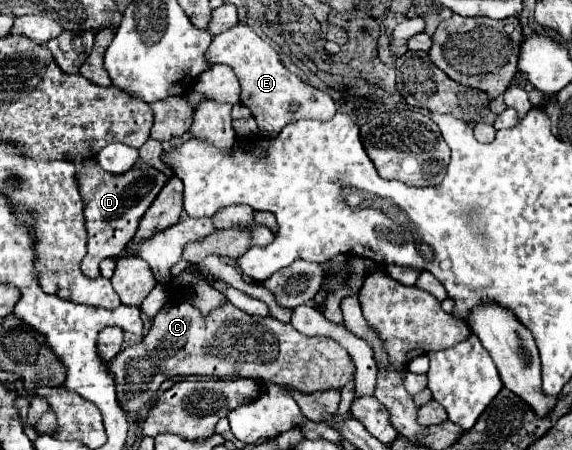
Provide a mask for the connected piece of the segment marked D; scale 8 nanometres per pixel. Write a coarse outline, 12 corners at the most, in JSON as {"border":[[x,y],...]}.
{"border":[[75,159],[87,203],[81,271],[121,253],[169,177]]}

